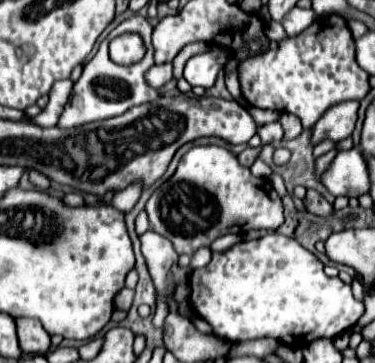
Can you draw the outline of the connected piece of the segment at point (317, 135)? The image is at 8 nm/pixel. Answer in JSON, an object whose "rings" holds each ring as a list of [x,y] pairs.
{"rings":[[[348,101],[338,107],[330,107],[312,129],[312,145],[330,139],[334,143],[346,139],[354,131],[354,123],[358,119],[358,101]]]}

